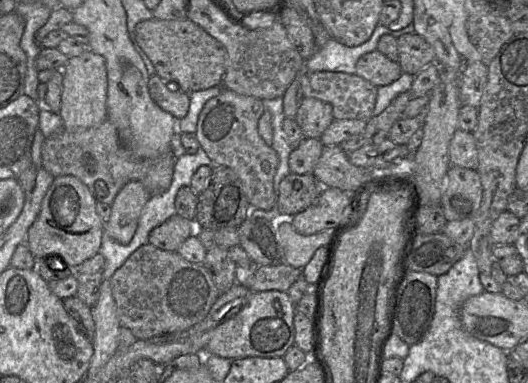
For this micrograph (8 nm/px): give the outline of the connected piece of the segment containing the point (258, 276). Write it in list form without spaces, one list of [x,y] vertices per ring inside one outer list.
[[[287,264],[259,266],[245,284],[251,293],[263,291],[287,292],[290,286],[302,275],[301,269]]]

